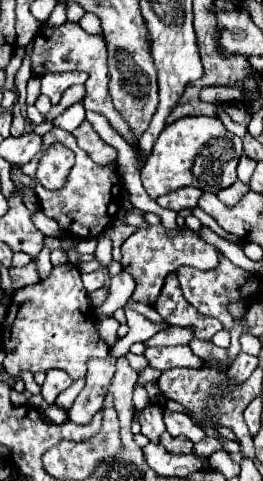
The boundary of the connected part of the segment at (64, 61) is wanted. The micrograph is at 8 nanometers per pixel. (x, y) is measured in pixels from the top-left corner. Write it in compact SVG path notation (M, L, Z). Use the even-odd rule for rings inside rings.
M65 23L61 27L53 27L53 29L43 29L35 35L35 47L33 47L33 55L31 55L31 63L33 63L33 75L41 77L45 73L57 73L57 71L85 71L89 75L87 83L85 83L85 99L83 99L83 107L97 111L101 115L105 115L109 119L109 123L113 125L113 129L131 145L137 147L137 141L133 139L131 131L127 129L125 121L121 119L121 115L113 109L111 97L107 93L107 83L109 83L109 71L107 71L107 49L105 49L105 41L101 35L91 35L87 31L81 29L79 23Z

